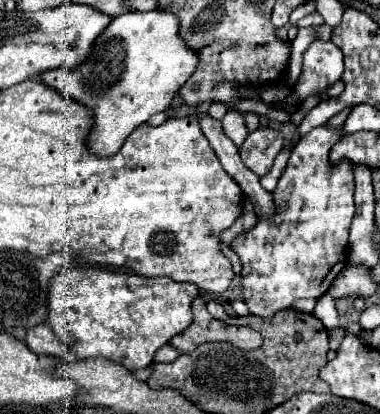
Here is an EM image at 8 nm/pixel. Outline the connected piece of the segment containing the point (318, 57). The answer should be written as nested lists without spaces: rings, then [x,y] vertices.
[[[315,40],[303,56],[303,74],[295,84],[299,98],[325,92],[343,74],[343,52],[331,40]]]

